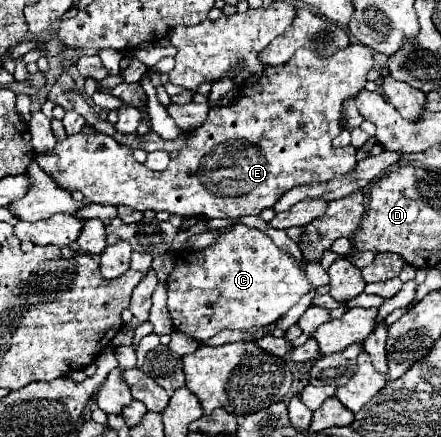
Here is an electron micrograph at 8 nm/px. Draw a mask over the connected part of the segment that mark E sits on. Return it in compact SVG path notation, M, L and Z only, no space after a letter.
M350 44L350 46L346 46L346 48L338 50L338 52L334 52L332 56L318 56L318 54L310 52L308 48L298 50L286 64L274 66L274 68L266 68L266 70L264 70L264 76L260 76L260 80L258 80L256 84L252 84L252 86L242 86L240 92L238 92L238 96L236 96L238 100L234 100L230 106L210 108L206 122L204 122L200 128L188 132L186 146L180 150L180 154L178 154L174 160L170 160L168 168L162 170L162 172L148 170L144 164L140 164L140 162L134 160L132 150L130 150L128 146L120 146L112 136L106 136L106 134L100 134L100 132L88 132L88 134L80 132L80 134L68 136L66 140L56 142L54 152L46 152L46 154L42 154L42 158L40 158L40 154L38 154L36 160L38 160L40 168L42 168L48 176L54 178L54 182L58 184L58 188L66 188L66 192L76 192L76 190L78 190L78 192L84 194L84 198L86 198L88 202L112 204L112 206L130 206L130 208L136 208L136 210L140 210L140 212L146 212L146 210L154 210L154 212L168 210L170 214L180 214L180 216L186 216L186 218L190 218L190 216L200 216L200 214L202 214L204 218L258 216L262 210L272 208L272 206L280 200L280 196L282 196L284 192L288 192L290 188L294 188L294 186L308 184L308 182L312 182L312 180L330 180L330 178L334 178L334 176L338 176L338 174L346 174L346 172L354 170L354 166L356 166L356 148L354 148L354 146L334 148L334 146L332 146L332 140L334 140L334 136L338 136L338 134L342 132L342 124L340 124L340 118L342 118L340 106L342 106L342 102L344 102L346 98L354 96L356 92L360 92L360 90L364 88L364 84L366 84L366 74L372 70L372 66L374 66L374 58L372 58L370 48L360 46L360 44Z

